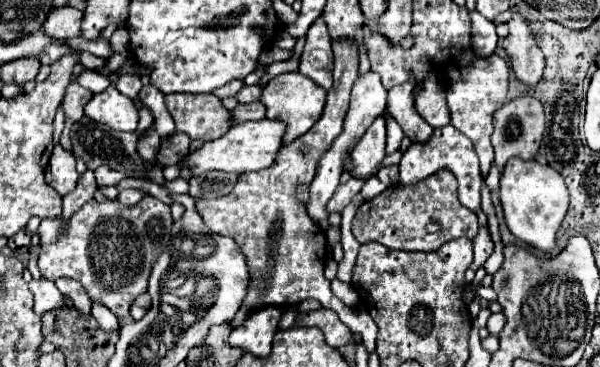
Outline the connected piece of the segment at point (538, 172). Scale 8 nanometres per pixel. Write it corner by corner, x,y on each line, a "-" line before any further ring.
511,158
503,168
499,198
511,234
523,244
529,244
545,254
553,252
557,244
557,232
569,208
569,192
561,174
551,166
539,164
537,160

